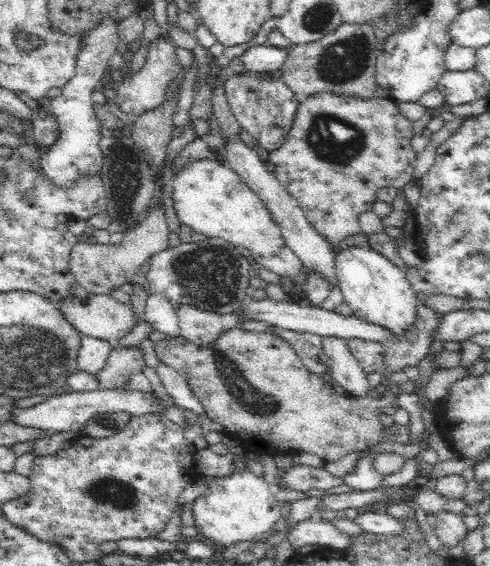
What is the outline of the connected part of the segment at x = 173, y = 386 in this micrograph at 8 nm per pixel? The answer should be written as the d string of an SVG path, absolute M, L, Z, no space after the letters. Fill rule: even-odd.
M159 363L156 367L156 372L164 384L166 392L174 398L176 404L181 408L188 408L199 418L207 416L206 409L202 403L194 396L194 393L188 387L188 383L182 379L182 376L176 372L172 367Z

